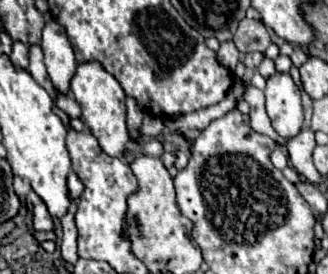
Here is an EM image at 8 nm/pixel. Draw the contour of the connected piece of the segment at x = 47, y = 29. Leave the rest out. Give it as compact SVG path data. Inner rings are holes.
M54 18L44 26L40 46L44 50L44 64L54 88L64 96L70 94L70 80L76 74L74 50L70 46L66 30L58 22L54 22Z

